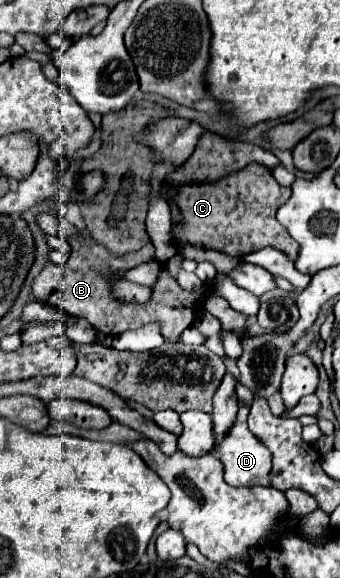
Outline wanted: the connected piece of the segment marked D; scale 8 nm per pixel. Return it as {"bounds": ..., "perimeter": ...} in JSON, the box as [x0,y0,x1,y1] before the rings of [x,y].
{"bounds":[219,403,271,486],"perimeter":[[[240,403],[235,424],[223,434],[223,438],[219,442],[221,462],[225,466],[225,478],[227,478],[227,484],[233,484],[233,486],[253,486],[253,484],[269,486],[267,474],[271,470],[271,452],[267,450],[267,446],[263,442],[259,442],[259,438],[255,438],[249,432],[249,428],[247,428],[248,414],[249,408]]]}

